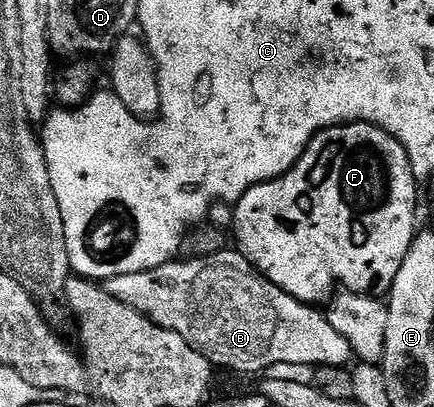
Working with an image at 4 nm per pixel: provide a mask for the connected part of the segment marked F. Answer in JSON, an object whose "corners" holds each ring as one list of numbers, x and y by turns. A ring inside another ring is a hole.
{"corners":[[343,123,341,127,328,127,312,138,310,145,300,155,300,160,285,175,254,185,243,197,236,200,234,210,236,210,237,244,235,246,274,285,280,286,290,297,305,304,323,305,324,302,327,304,337,290,336,283,341,283,344,286,341,288,352,293,368,293,373,290,372,282,376,279,377,289,375,290,387,293,392,289,394,277,398,277,398,269,402,269,402,261,406,261,406,253,410,253,410,245,418,230,416,186,418,186,418,180,412,172,406,149,393,135,386,133,380,127,375,127,372,123]]}

